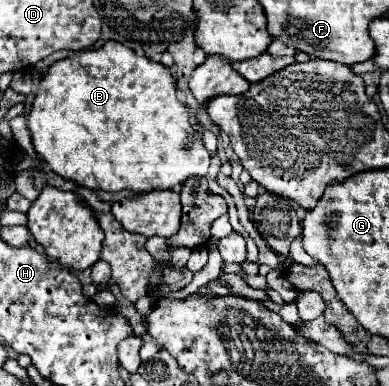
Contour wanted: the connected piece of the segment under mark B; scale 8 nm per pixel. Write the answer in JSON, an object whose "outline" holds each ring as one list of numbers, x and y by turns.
{"outline":[[107,41,99,49,79,51,73,57,55,61,43,75,33,99,27,129,35,153,47,167,67,181,101,191,147,193,155,189,175,189,191,175,207,175,209,153,201,139,195,139,187,107,177,99,177,85,169,69,153,63,145,55,135,55,129,47]]}

